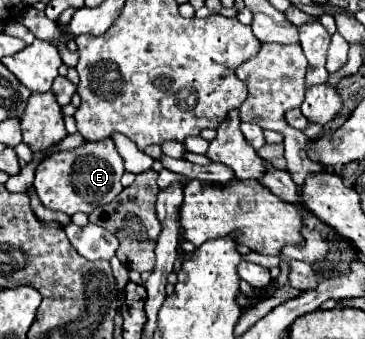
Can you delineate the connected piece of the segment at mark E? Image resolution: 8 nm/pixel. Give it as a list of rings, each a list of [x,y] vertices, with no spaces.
[[[104,139],[98,143],[86,141],[78,149],[58,151],[46,157],[36,169],[34,189],[46,209],[62,211],[66,215],[74,215],[78,211],[90,215],[98,205],[110,203],[120,193],[122,173],[124,173],[124,161],[118,155],[112,139]]]

